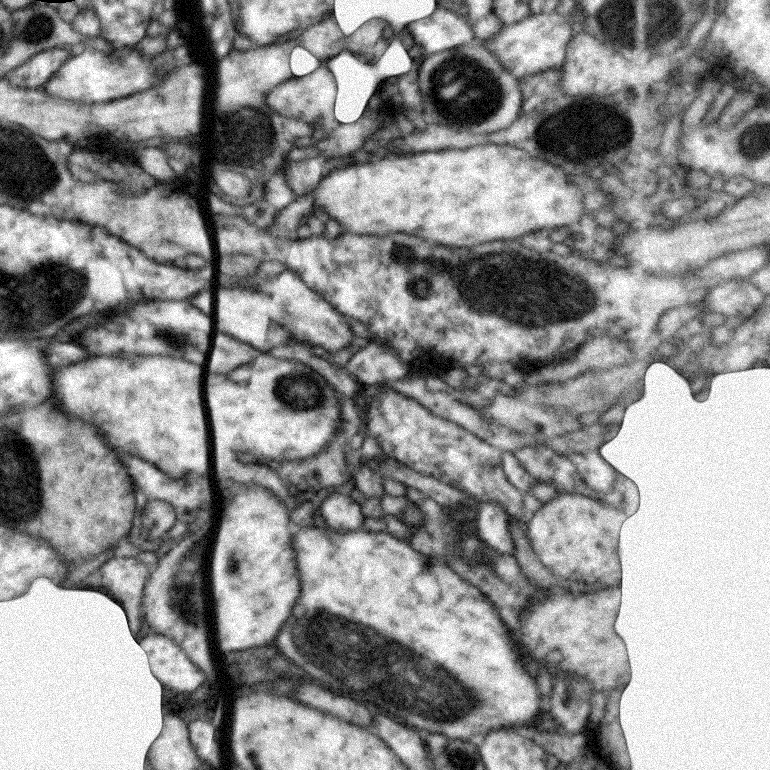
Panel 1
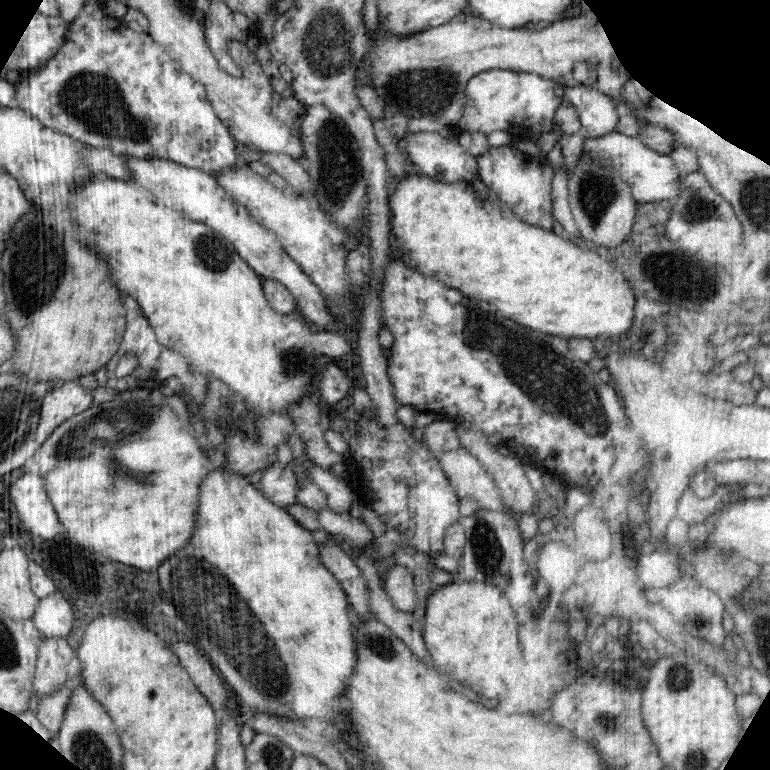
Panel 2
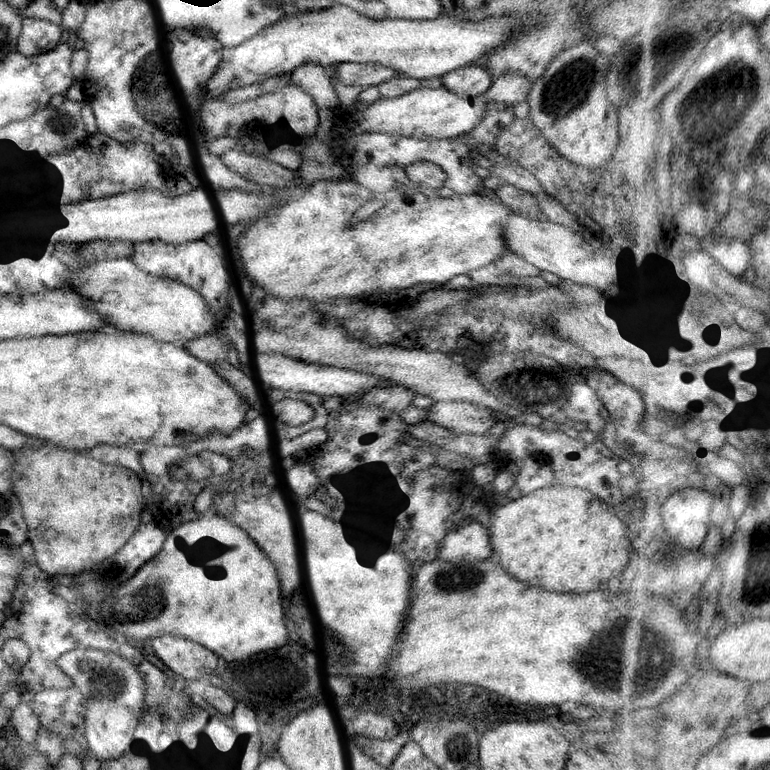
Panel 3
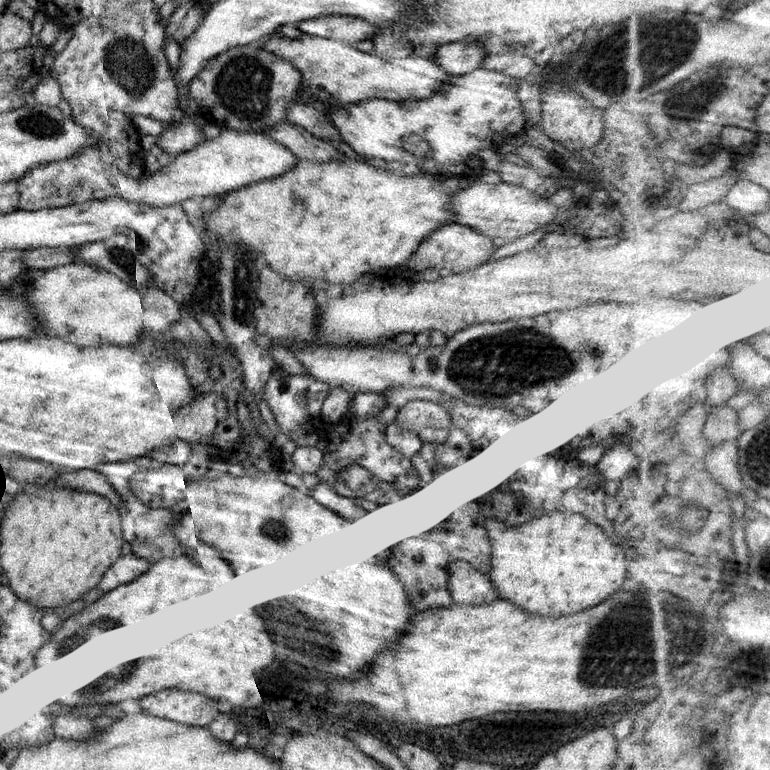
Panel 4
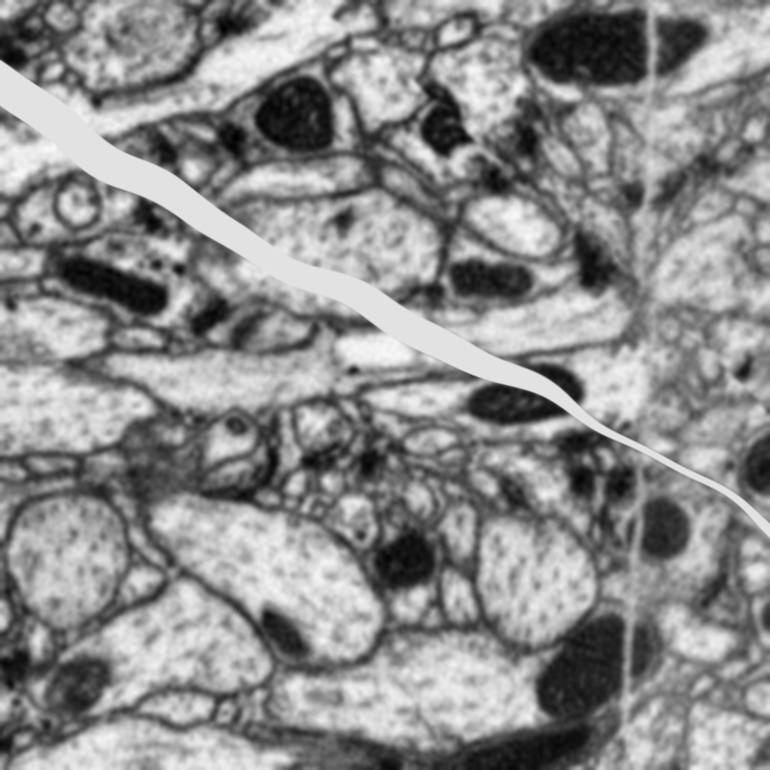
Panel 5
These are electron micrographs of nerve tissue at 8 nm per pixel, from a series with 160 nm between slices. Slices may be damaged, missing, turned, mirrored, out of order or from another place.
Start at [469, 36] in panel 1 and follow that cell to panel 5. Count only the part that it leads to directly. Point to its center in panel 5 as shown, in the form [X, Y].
[355, 20]

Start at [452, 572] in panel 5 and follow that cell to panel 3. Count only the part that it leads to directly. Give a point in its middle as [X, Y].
[468, 544]

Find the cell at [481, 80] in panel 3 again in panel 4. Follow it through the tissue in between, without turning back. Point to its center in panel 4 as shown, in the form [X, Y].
[460, 58]

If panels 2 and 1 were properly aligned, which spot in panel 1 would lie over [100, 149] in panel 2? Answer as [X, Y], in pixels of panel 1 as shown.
[12, 342]

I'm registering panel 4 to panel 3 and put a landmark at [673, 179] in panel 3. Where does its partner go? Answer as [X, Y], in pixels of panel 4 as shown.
[667, 142]

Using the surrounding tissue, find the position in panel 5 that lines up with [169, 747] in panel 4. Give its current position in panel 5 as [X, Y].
[163, 745]

